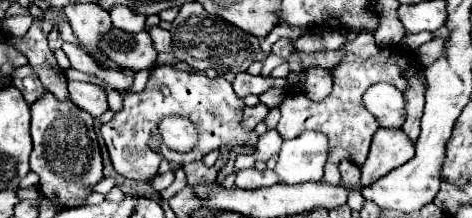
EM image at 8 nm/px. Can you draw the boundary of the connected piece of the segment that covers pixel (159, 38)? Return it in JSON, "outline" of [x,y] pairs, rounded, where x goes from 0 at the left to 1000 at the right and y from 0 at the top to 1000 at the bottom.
{"outline":[[[324,119],[324,128],[316,128],[311,147],[316,147],[316,165],[320,165],[320,183],[324,183],[324,202],[328,202],[328,229],[333,229],[333,239],[354,239],[354,248],[362,248],[362,239],[367,239],[362,156],[358,156],[354,138],[345,138],[341,119]]]}

